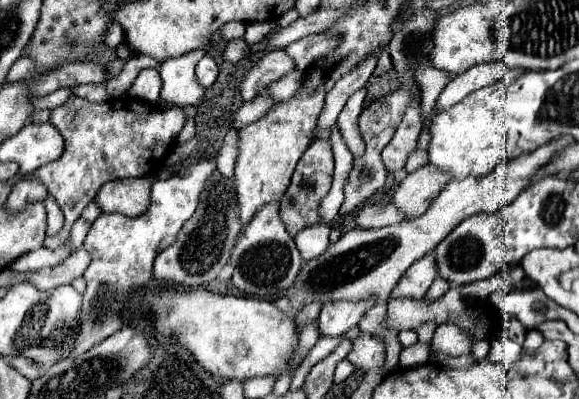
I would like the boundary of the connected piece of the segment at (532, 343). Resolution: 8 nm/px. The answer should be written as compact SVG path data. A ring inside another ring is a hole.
M533 328L533 330L527 330L527 334L525 334L525 346L527 346L527 352L533 354L541 344L543 344L543 336L539 336L539 332L535 332L535 328Z

